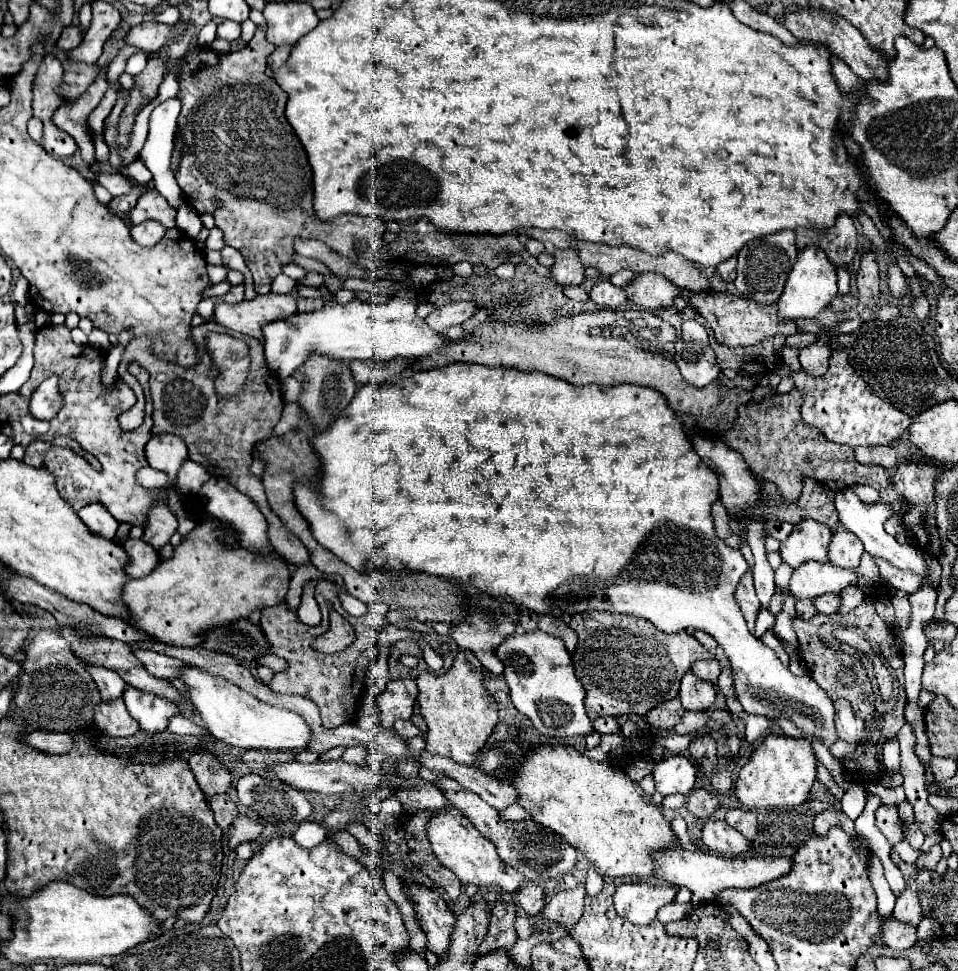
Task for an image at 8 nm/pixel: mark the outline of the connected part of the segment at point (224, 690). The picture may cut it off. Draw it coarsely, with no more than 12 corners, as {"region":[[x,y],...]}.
{"region":[[194,666],[182,672],[209,733],[242,750],[302,752],[306,720]]}

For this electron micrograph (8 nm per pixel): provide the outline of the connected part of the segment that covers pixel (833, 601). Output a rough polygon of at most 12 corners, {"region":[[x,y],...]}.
{"region":[[836,594],[816,596],[818,612],[834,612],[840,606]]}

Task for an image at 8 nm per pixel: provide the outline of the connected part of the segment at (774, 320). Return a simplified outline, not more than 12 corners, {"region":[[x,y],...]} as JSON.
{"region":[[692,292],[688,304],[728,348],[798,330],[730,292]]}

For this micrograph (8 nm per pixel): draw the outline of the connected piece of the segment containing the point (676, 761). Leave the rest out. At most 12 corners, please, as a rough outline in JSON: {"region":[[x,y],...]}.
{"region":[[672,754],[654,766],[662,796],[688,794],[698,768],[686,756]]}

